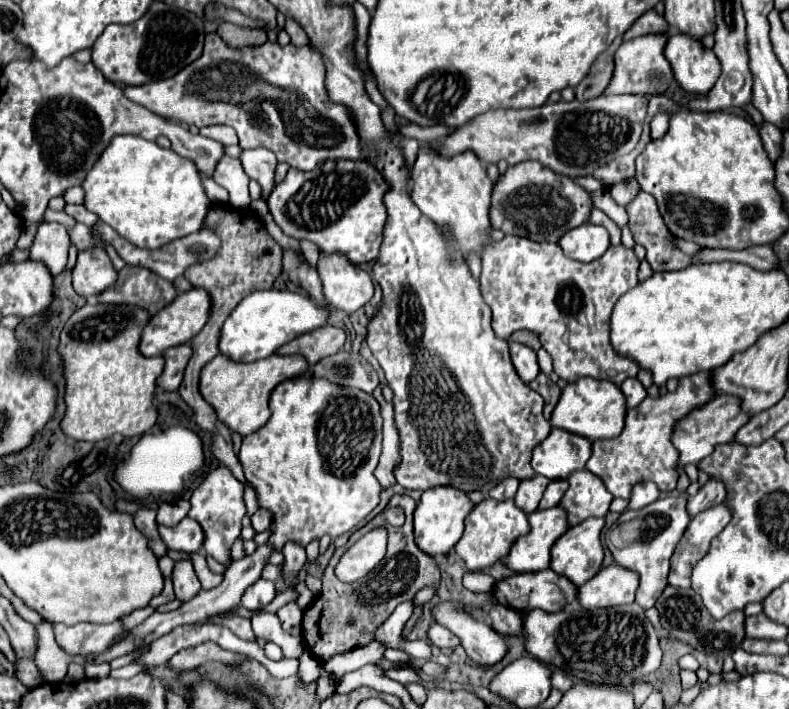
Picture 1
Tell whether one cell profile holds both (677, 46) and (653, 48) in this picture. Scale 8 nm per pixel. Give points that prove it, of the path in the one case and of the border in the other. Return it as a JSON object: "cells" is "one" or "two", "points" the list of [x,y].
{"cells":"two","points":[[670,33],[664,53],[667,57],[667,60],[670,60],[671,66],[674,68],[674,80]]}

